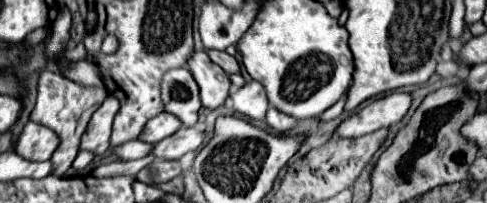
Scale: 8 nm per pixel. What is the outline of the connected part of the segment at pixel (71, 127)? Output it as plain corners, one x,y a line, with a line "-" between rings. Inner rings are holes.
61,20
53,22
53,34
47,40
47,56
51,60
49,60
47,68
39,76
37,104
35,104
35,108
33,108
31,116
29,116
37,124
51,126
51,130
55,130
57,136
61,138
61,146
57,148
57,152
51,158
51,162
55,164
51,176
57,176
57,178
63,178
65,176
65,170
71,168
73,158
79,152
79,140
81,140
81,136
83,136
83,132
87,128
87,122
89,122
91,114
97,110
97,106
101,106
103,98
107,96
107,92
103,92
103,90
85,90
85,86
77,86
77,84
65,80
65,78
61,78
59,64
53,60
53,56
57,56
61,52
61,48
65,46
67,38
69,36
65,36
65,22
61,22

